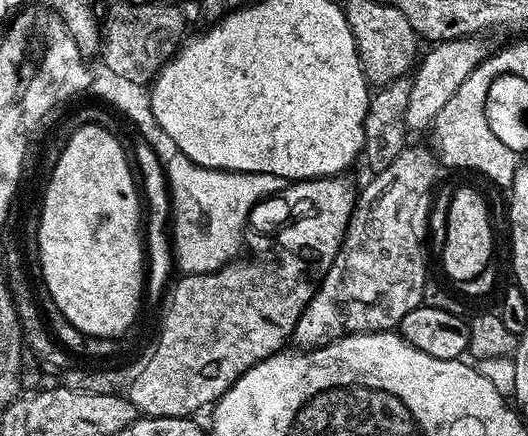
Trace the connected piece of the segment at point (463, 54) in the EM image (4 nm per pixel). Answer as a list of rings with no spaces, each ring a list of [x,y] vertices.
[[[461,38],[434,44],[426,56],[422,56],[418,67],[412,74],[411,96],[404,115],[405,126],[410,131],[428,130],[444,104],[455,95],[459,84],[489,55],[486,45],[480,38]]]

